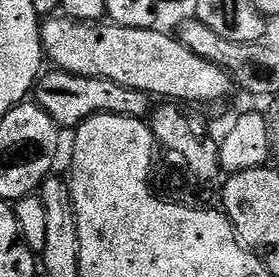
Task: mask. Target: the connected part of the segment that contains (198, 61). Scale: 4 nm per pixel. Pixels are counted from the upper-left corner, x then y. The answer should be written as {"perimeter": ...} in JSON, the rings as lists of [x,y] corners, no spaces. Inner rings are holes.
{"perimeter":[[[49,17],[41,25],[41,43],[45,47],[48,62],[54,68],[69,71],[72,75],[86,75],[107,81],[115,81],[124,87],[139,89],[150,97],[157,97],[165,101],[185,101],[194,99],[197,103],[213,103],[221,99],[231,88],[231,76],[223,67],[191,53],[187,45],[183,45],[180,38],[164,35],[161,29],[131,29],[118,27],[108,21],[82,21],[68,17]]]}

